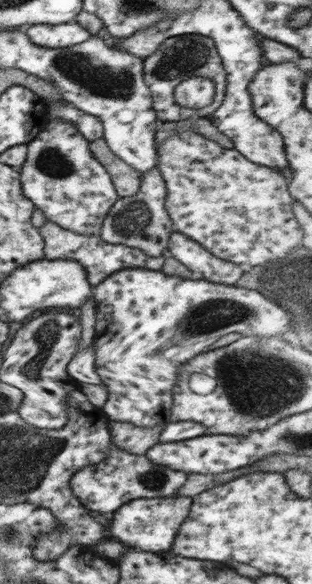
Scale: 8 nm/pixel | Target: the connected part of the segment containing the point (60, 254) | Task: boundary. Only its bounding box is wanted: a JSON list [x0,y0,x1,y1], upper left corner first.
[39,221,166,286]

